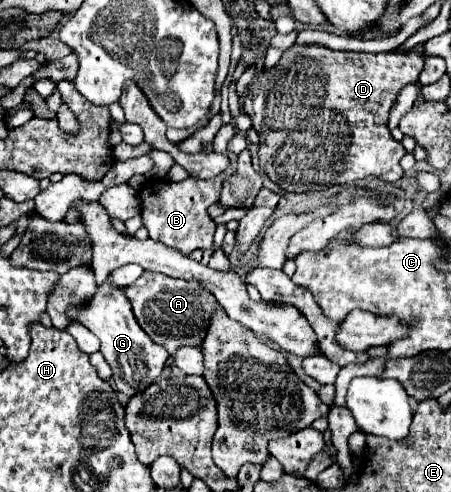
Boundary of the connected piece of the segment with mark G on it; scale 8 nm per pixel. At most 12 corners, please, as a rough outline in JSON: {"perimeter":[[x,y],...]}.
{"perimeter":[[109,276],[67,316],[101,340],[117,392],[131,398],[169,352],[141,330]]}

